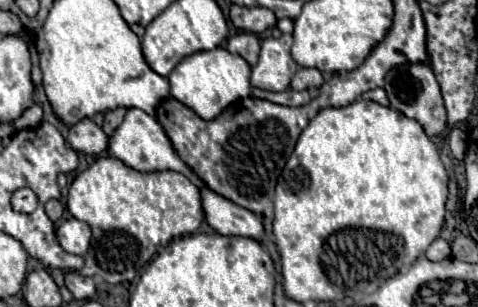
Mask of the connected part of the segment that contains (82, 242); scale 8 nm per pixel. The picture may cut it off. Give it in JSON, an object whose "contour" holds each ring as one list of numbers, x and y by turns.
{"contour":[[62,219,56,225,56,239,68,253,84,255,90,247,90,237,90,227,78,219]]}

